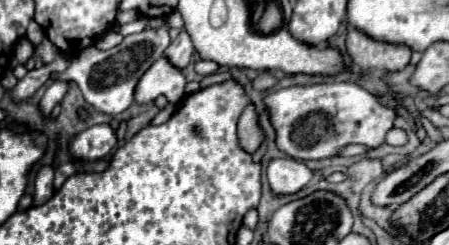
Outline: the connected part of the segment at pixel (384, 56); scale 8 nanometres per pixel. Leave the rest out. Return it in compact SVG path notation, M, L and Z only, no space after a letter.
M349 29L347 55L363 71L373 71L373 69L399 71L409 63L411 49L407 45L377 41L359 29Z

